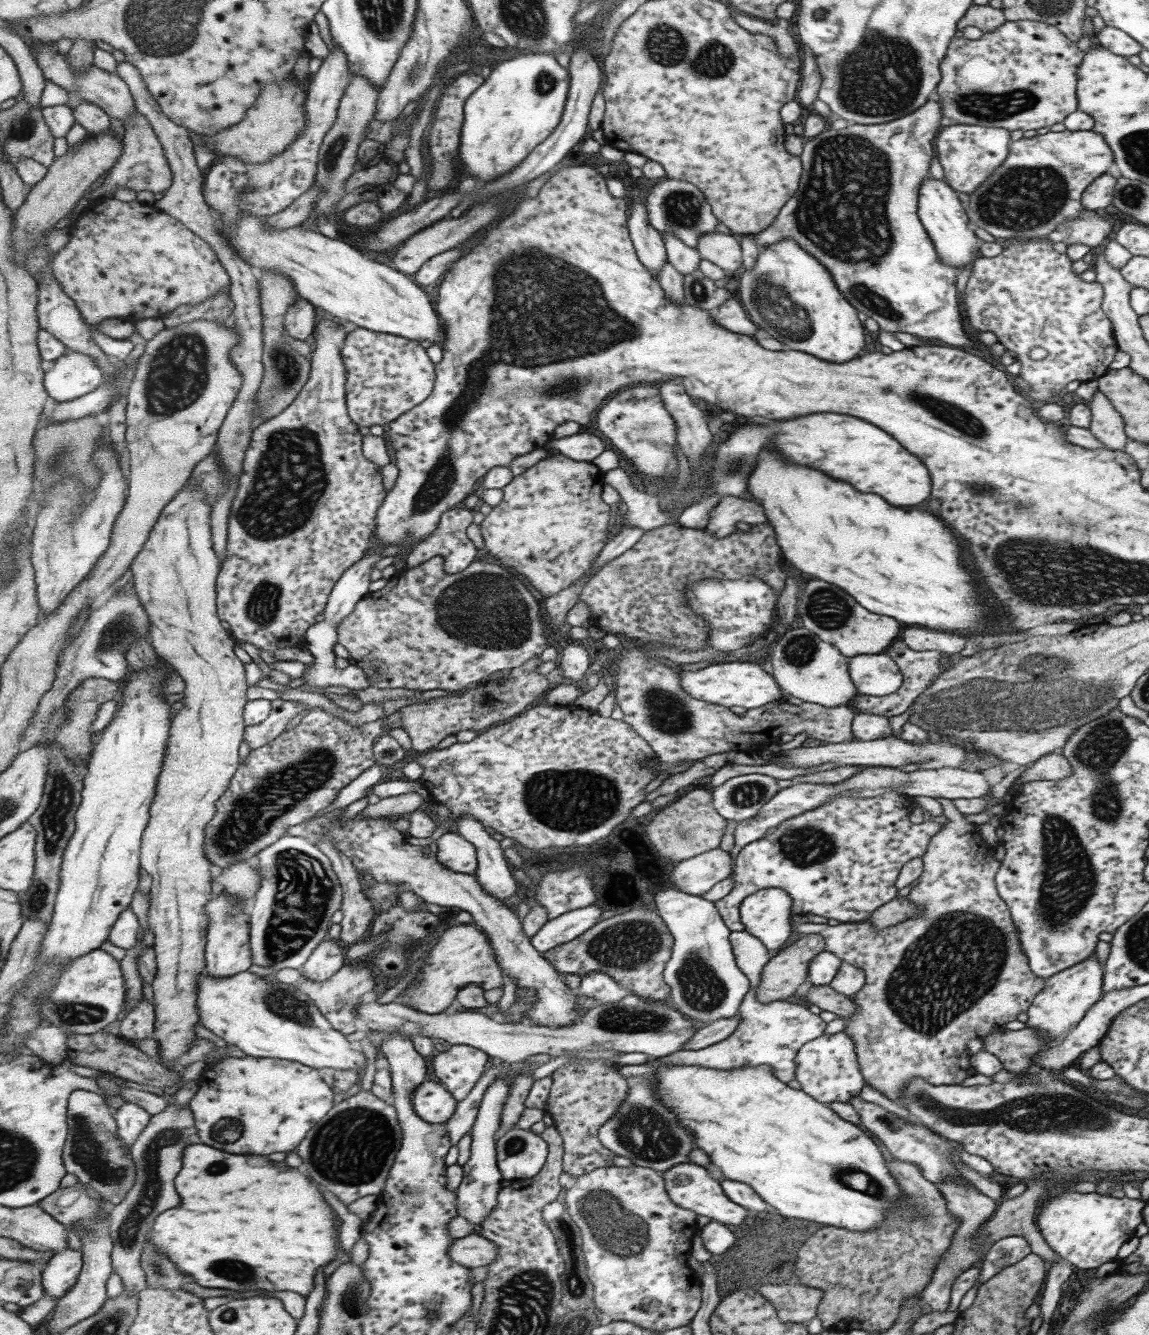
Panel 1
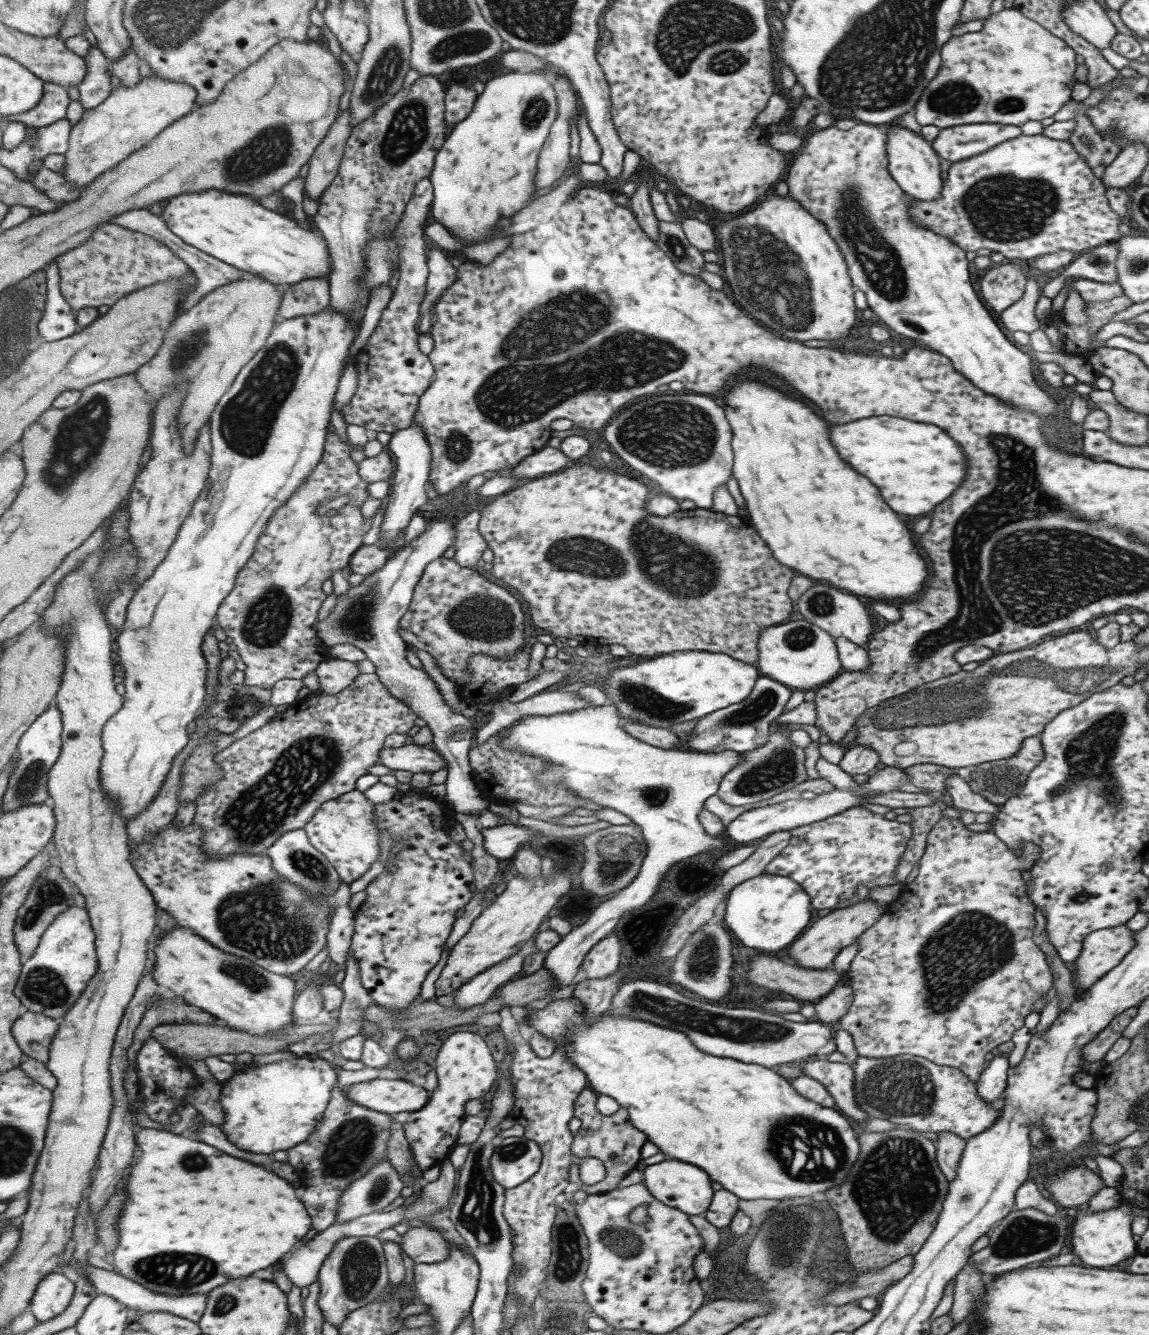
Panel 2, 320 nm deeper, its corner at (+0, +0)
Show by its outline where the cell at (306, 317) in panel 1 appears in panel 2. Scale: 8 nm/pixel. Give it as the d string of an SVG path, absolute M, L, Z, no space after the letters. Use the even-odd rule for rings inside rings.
M329 277L310 278L285 288L281 316L285 319L321 313L331 304Z

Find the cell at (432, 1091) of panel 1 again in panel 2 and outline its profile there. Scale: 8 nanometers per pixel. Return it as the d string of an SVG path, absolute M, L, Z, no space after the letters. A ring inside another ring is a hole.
M376 1078L349 1085L347 1093L351 1100L385 1114L415 1112L430 1102L429 1092L405 1079Z

